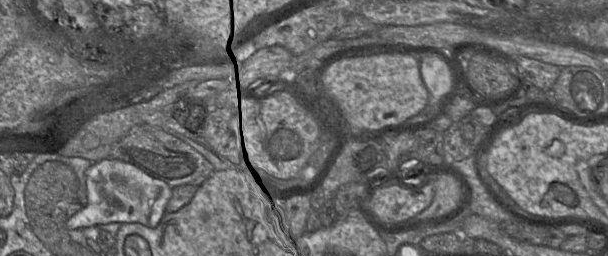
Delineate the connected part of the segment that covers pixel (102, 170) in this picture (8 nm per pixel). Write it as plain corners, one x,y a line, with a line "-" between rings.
105,159
93,163
86,171
87,204
67,219
71,229
102,227
110,223
140,224
157,227
166,216
166,208
172,198
172,189
143,169
117,159

